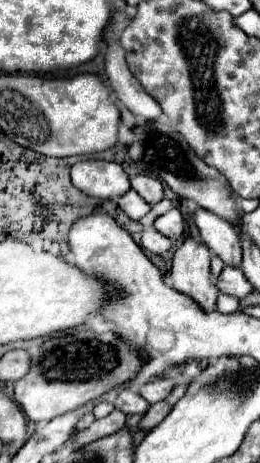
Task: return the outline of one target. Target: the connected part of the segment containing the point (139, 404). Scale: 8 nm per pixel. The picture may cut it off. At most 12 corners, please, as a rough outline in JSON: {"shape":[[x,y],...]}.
{"shape":[[135,390],[117,392],[115,408],[125,414],[145,414],[149,402]]}

